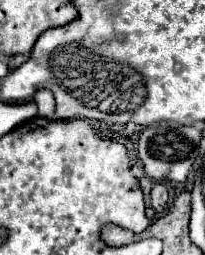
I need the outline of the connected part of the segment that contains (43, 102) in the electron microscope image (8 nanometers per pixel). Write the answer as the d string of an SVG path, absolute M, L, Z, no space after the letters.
M38 89L34 93L34 103L38 105L38 115L40 117L46 117L46 119L56 119L54 115L54 95L46 89Z

